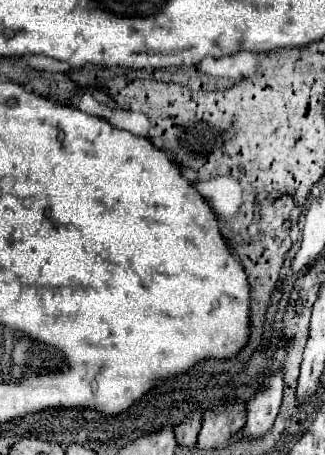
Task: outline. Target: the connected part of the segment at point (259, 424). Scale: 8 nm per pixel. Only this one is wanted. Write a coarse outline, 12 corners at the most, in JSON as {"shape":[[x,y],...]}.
{"shape":[[282,375],[248,403],[242,429],[260,439],[272,429],[282,403]]}

